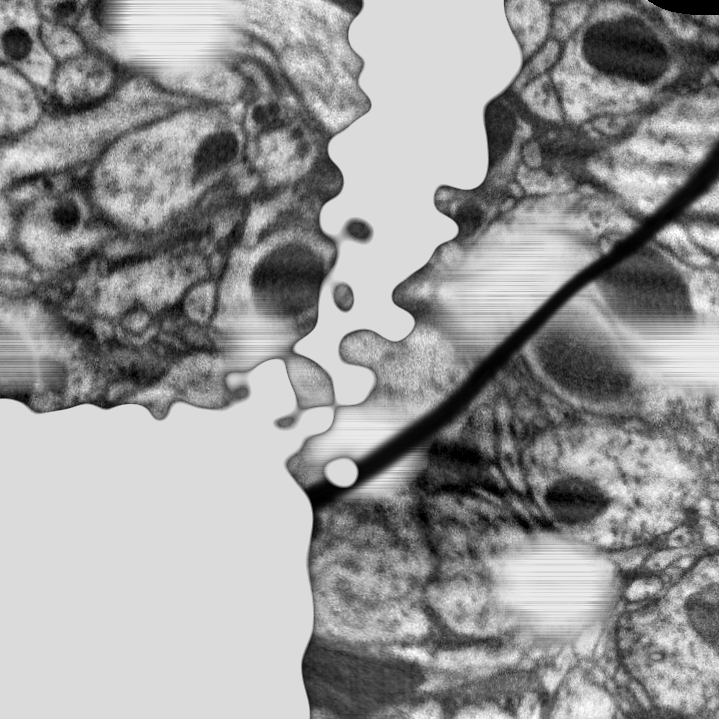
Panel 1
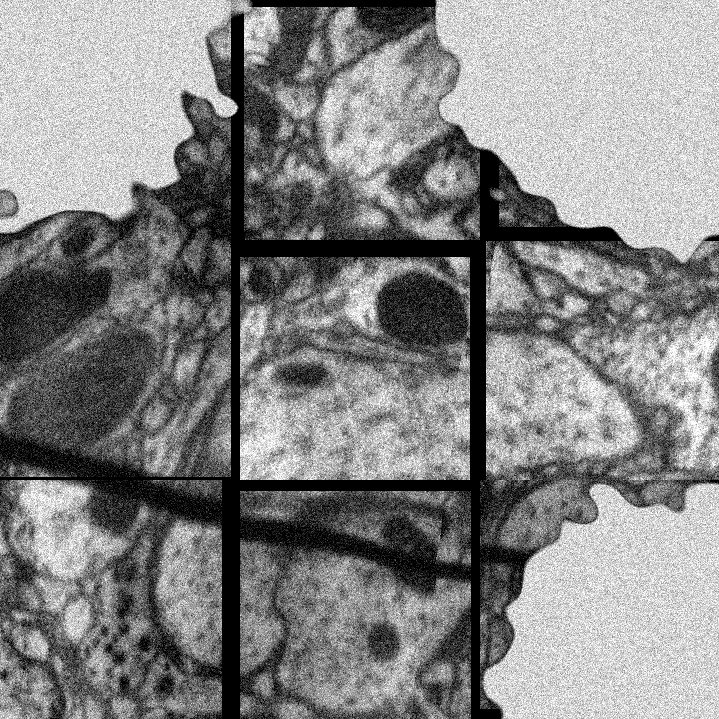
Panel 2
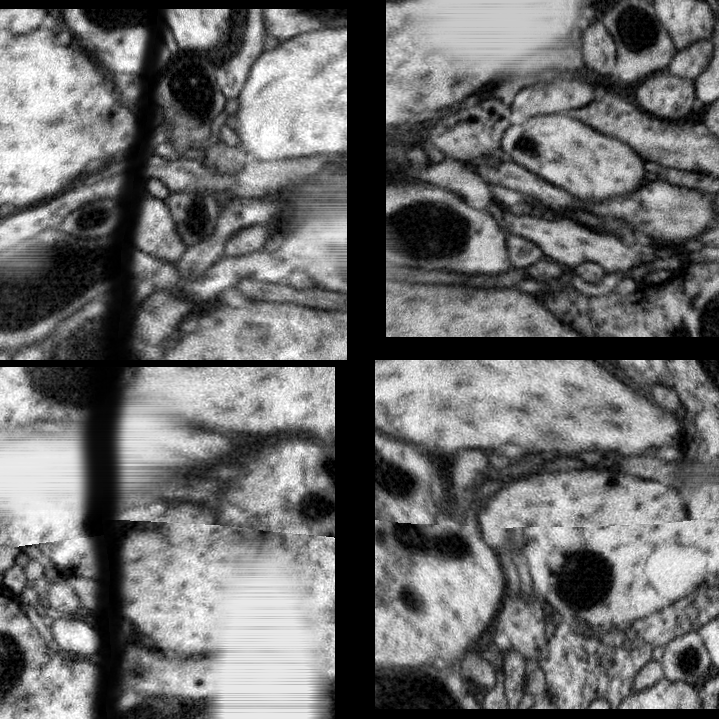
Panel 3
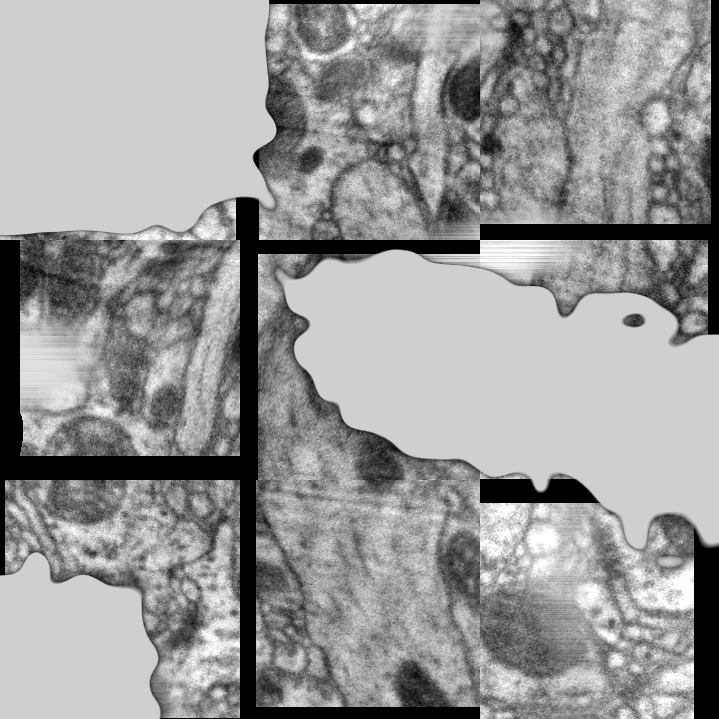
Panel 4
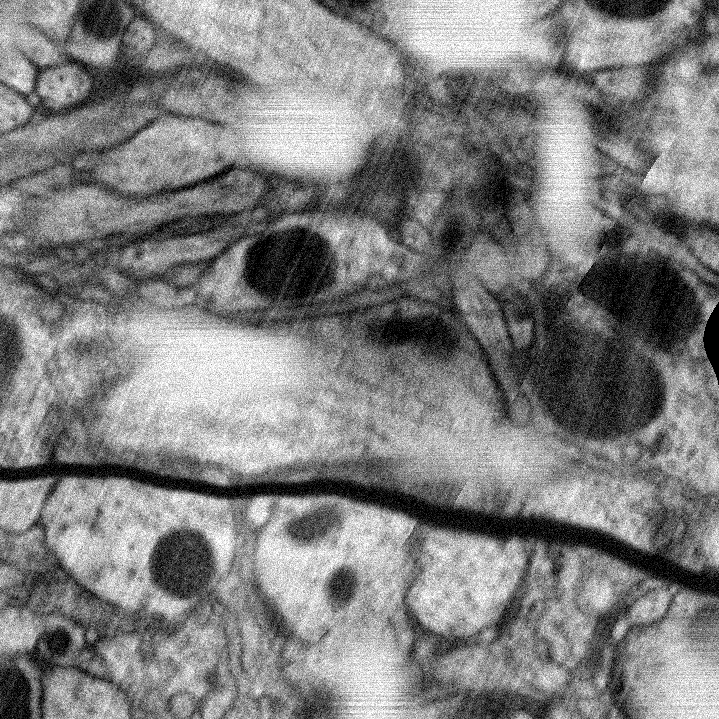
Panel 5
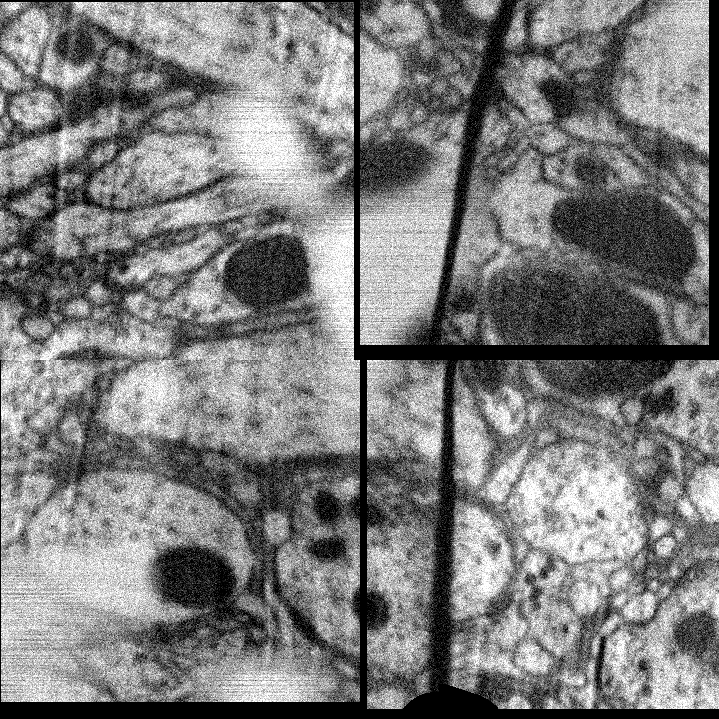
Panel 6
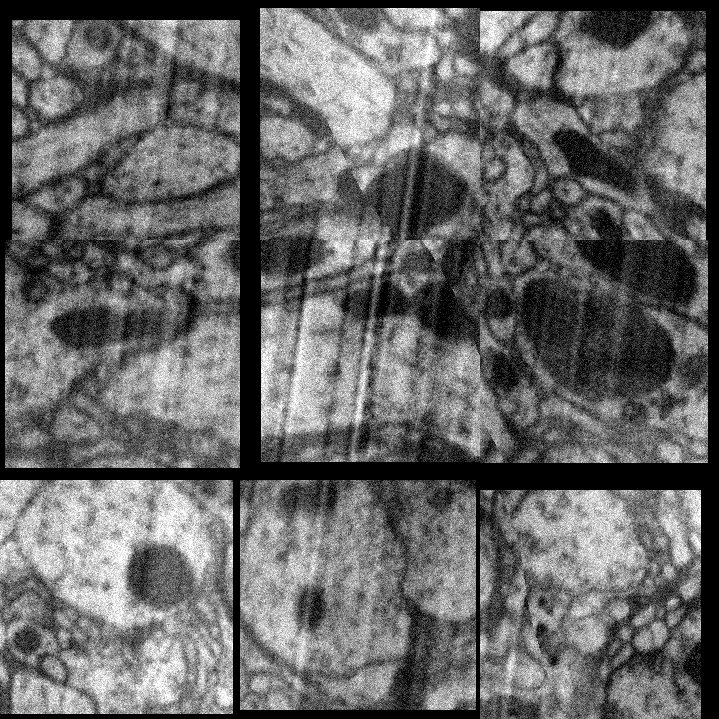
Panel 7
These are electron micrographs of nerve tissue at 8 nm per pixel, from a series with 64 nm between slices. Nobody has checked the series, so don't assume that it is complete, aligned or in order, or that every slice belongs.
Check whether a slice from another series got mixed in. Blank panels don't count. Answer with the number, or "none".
4

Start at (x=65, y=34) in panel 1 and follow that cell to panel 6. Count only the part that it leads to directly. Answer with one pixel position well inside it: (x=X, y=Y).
(x=4, y=74)

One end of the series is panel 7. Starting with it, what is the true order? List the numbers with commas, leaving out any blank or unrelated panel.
7, 6, 5, 2, 3, 1

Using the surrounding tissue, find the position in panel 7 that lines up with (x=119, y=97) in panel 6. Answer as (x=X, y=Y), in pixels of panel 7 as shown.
(x=133, y=87)

